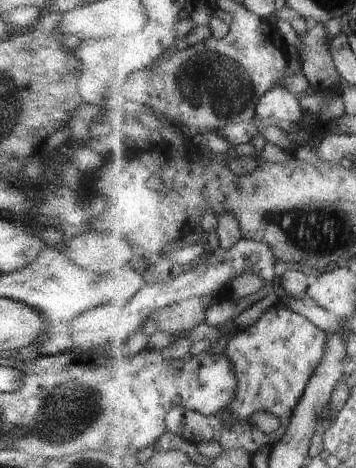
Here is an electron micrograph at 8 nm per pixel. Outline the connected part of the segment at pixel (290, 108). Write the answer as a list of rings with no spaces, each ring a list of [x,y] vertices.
[[[278,85],[260,100],[257,110],[257,122],[280,126],[283,130],[292,130],[296,120],[305,116],[299,96]]]

